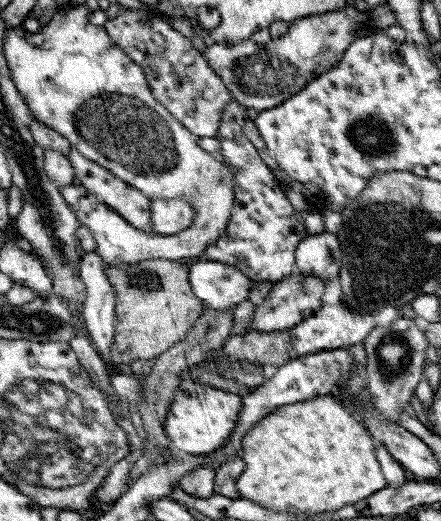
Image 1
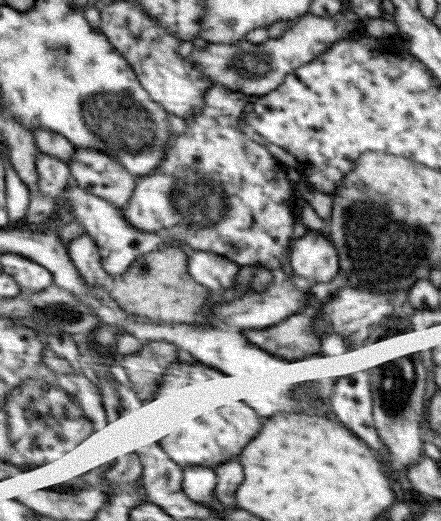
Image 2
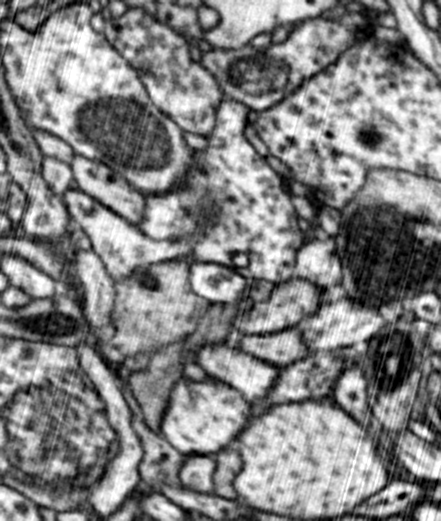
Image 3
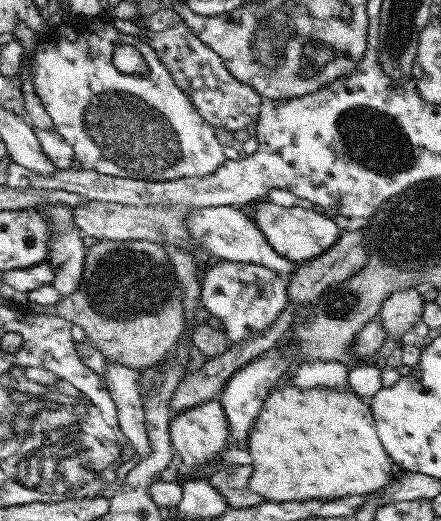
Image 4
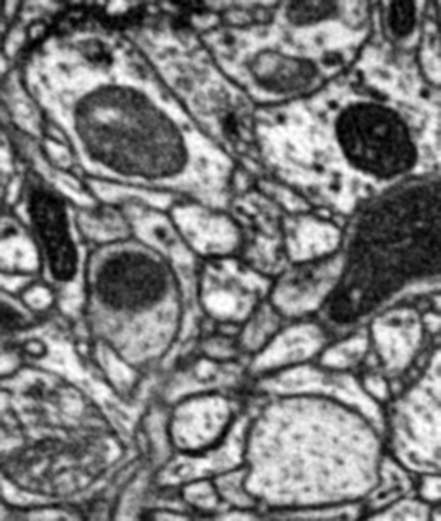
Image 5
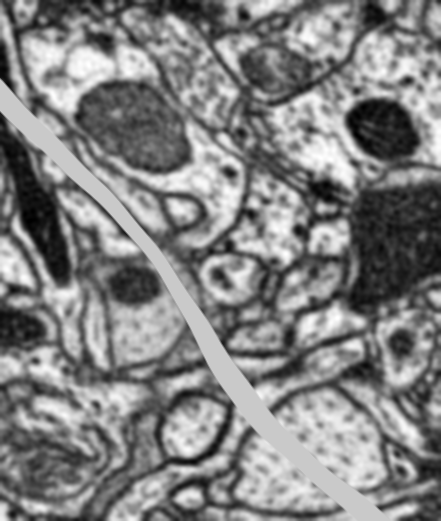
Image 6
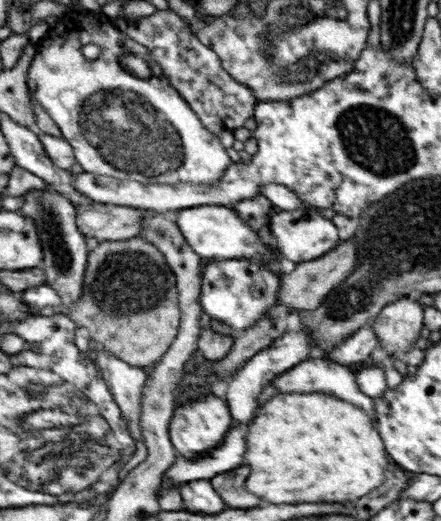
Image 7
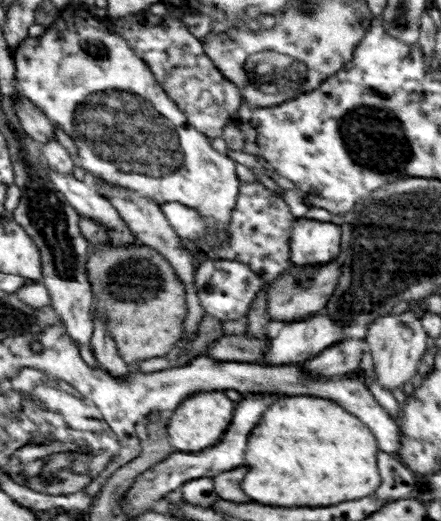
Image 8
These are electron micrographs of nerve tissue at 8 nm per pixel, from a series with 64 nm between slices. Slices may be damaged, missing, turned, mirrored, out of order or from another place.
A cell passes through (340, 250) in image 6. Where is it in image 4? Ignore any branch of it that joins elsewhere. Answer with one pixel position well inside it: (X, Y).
(297, 234)

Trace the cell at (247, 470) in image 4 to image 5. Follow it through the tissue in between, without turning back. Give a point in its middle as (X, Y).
(231, 486)

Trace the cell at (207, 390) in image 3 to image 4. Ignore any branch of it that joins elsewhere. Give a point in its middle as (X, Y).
(201, 435)

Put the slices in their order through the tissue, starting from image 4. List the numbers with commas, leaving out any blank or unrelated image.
4, 7, 5, 8, 6, 1, 3, 2

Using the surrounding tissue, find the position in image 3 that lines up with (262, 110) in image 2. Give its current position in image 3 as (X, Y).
(266, 123)

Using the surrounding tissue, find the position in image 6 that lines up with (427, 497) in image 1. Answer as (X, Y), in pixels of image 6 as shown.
(435, 489)

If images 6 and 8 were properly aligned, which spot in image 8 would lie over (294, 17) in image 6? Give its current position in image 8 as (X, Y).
(290, 21)

